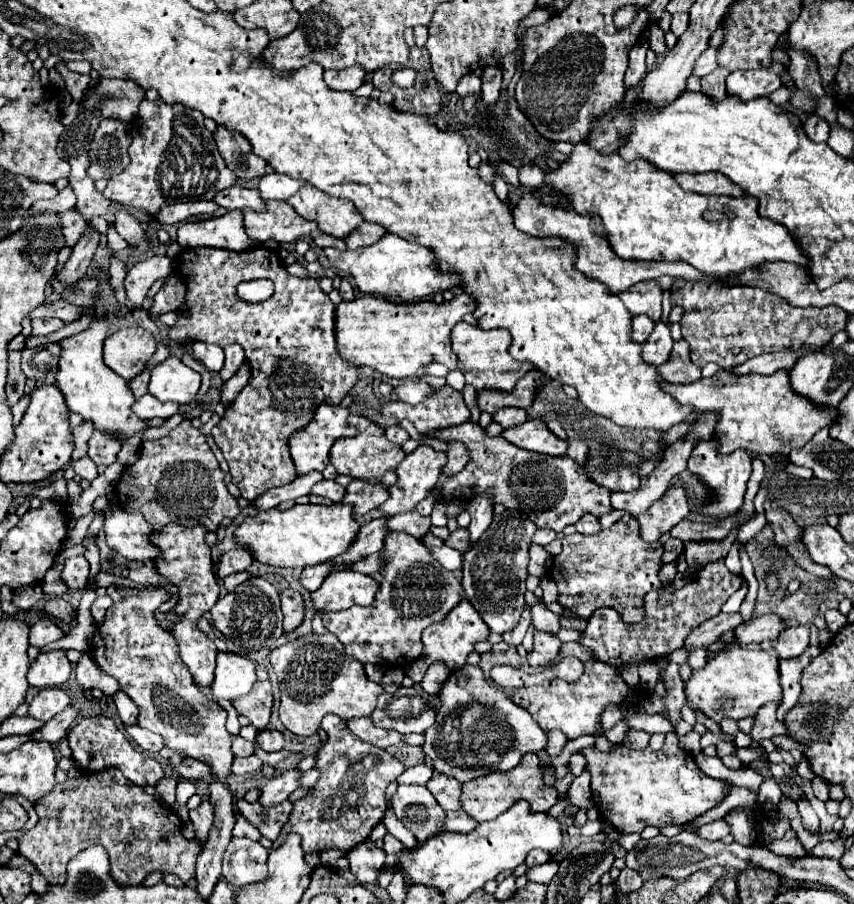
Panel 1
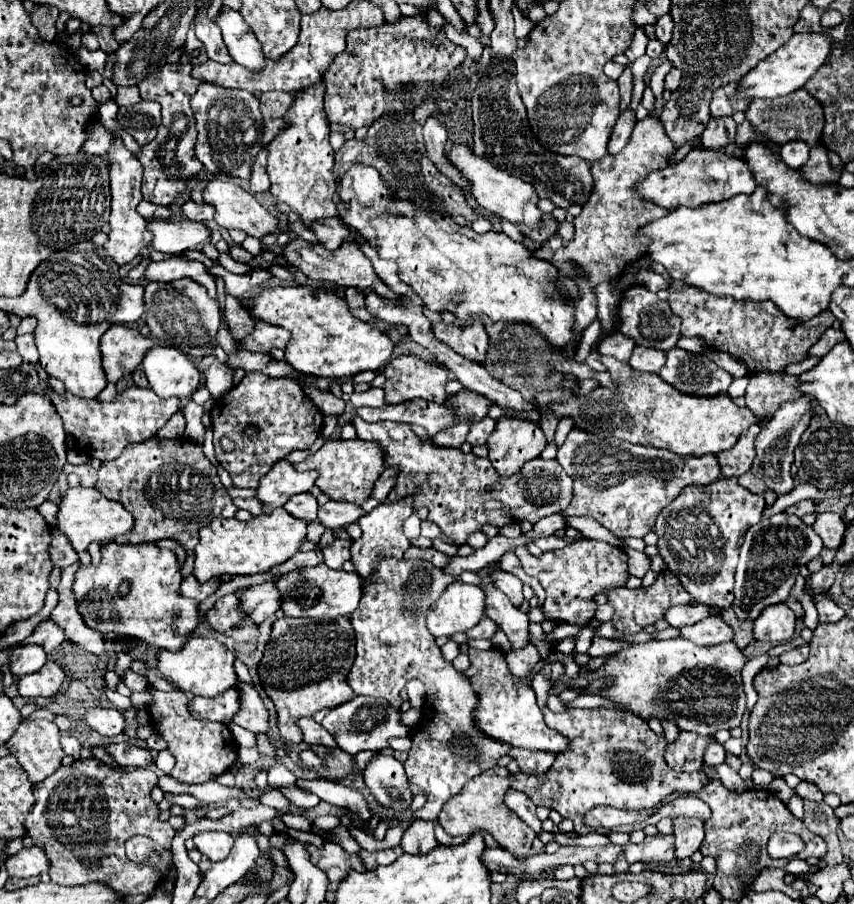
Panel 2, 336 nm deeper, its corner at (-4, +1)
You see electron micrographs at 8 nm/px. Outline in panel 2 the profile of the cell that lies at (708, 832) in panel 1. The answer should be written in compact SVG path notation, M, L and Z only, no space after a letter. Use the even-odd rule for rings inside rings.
M675 819L673 821L677 859L691 857L705 839L705 823L701 819Z

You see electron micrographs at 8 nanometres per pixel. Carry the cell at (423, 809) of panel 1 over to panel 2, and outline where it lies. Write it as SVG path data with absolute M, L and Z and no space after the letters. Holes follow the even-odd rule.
M377 755L363 769L363 779L379 805L393 811L395 815L411 811L411 783L403 771L403 763L393 755Z

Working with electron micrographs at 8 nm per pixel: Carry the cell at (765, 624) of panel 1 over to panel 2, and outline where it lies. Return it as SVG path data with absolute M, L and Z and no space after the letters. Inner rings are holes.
M709 617L709 619L701 619L689 627L683 627L681 637L707 647L707 645L719 645L725 641L733 641L735 631L721 617Z

